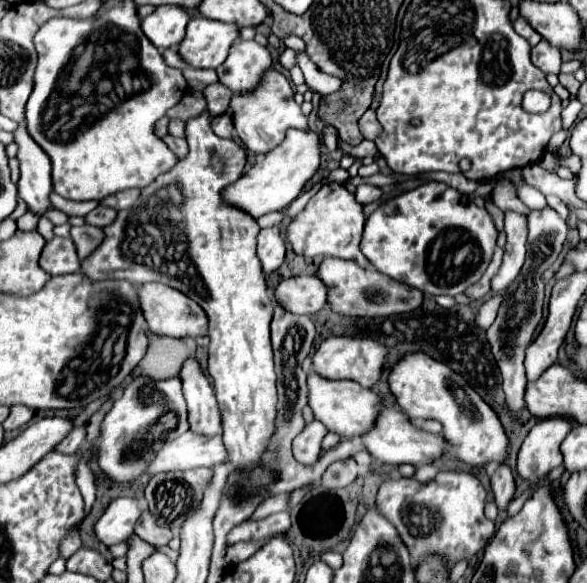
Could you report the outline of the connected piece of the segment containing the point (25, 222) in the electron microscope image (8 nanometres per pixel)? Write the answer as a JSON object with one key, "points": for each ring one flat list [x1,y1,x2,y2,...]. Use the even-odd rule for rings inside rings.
{"points":[[25,213,21,219,17,219,17,227,21,231,33,231,37,227,37,221,39,221,39,215,37,213]]}

